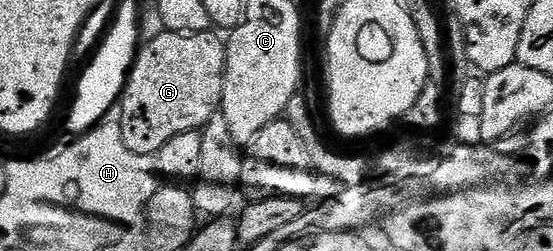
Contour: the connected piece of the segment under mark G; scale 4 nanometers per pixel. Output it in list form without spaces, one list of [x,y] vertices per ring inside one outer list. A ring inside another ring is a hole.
[[[215,31],[206,32],[169,32],[159,33],[148,45],[146,43],[137,51],[132,63],[131,72],[124,84],[123,95],[118,106],[122,110],[122,142],[126,142],[126,150],[134,150],[134,154],[155,156],[156,151],[170,138],[178,134],[195,132],[203,129],[211,116],[217,115],[222,98],[222,82],[224,81],[225,41],[215,36]]]

